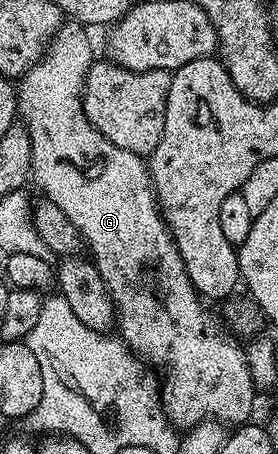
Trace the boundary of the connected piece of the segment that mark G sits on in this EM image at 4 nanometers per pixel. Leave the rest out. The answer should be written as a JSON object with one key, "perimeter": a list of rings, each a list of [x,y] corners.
{"perimeter":[[[78,23],[63,24],[59,28],[59,34],[48,45],[43,58],[28,73],[24,73],[22,77],[18,78],[17,113],[21,118],[22,124],[27,126],[29,139],[33,147],[31,172],[33,174],[34,184],[37,183],[43,188],[42,196],[46,200],[57,203],[57,207],[61,207],[61,211],[65,211],[65,215],[69,215],[69,223],[73,223],[73,227],[77,227],[77,231],[80,237],[83,238],[86,248],[88,250],[91,248],[92,254],[90,253],[90,256],[93,258],[95,267],[101,275],[105,287],[109,291],[111,302],[115,304],[115,325],[117,326],[117,330],[119,329],[120,334],[118,333],[118,336],[121,338],[123,344],[139,358],[140,362],[146,363],[156,370],[163,369],[164,374],[162,373],[161,377],[161,400],[163,402],[163,413],[167,416],[168,421],[179,431],[188,431],[202,421],[209,420],[226,423],[231,427],[238,427],[252,420],[251,408],[254,407],[255,396],[257,396],[257,390],[251,378],[249,367],[247,366],[247,354],[244,346],[232,336],[228,326],[220,318],[219,322],[209,310],[203,309],[203,305],[205,306],[204,298],[200,297],[199,290],[195,289],[191,282],[191,277],[187,274],[185,263],[181,259],[181,251],[177,249],[175,236],[172,235],[171,228],[167,226],[167,221],[163,218],[160,210],[155,187],[151,184],[148,162],[138,153],[125,151],[121,147],[109,143],[109,139],[105,139],[105,135],[101,135],[101,131],[94,129],[89,123],[87,116],[84,115],[83,84],[87,78],[89,67],[93,63],[93,56],[91,57],[91,37],[87,33],[90,32]]]}

